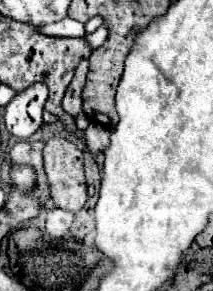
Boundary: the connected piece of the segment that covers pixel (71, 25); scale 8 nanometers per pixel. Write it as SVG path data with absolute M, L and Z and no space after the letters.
M70 17L54 24L48 24L43 28L40 27L38 31L51 37L80 38L86 35L85 25Z

